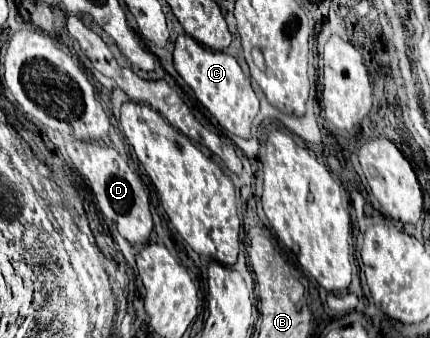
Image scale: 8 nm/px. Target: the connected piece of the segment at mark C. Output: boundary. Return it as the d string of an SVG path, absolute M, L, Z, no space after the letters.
M180 35L174 47L174 67L194 91L196 99L216 117L222 129L242 139L250 139L250 125L258 113L258 97L250 85L250 79L242 73L238 61L232 55L206 49L190 35Z

